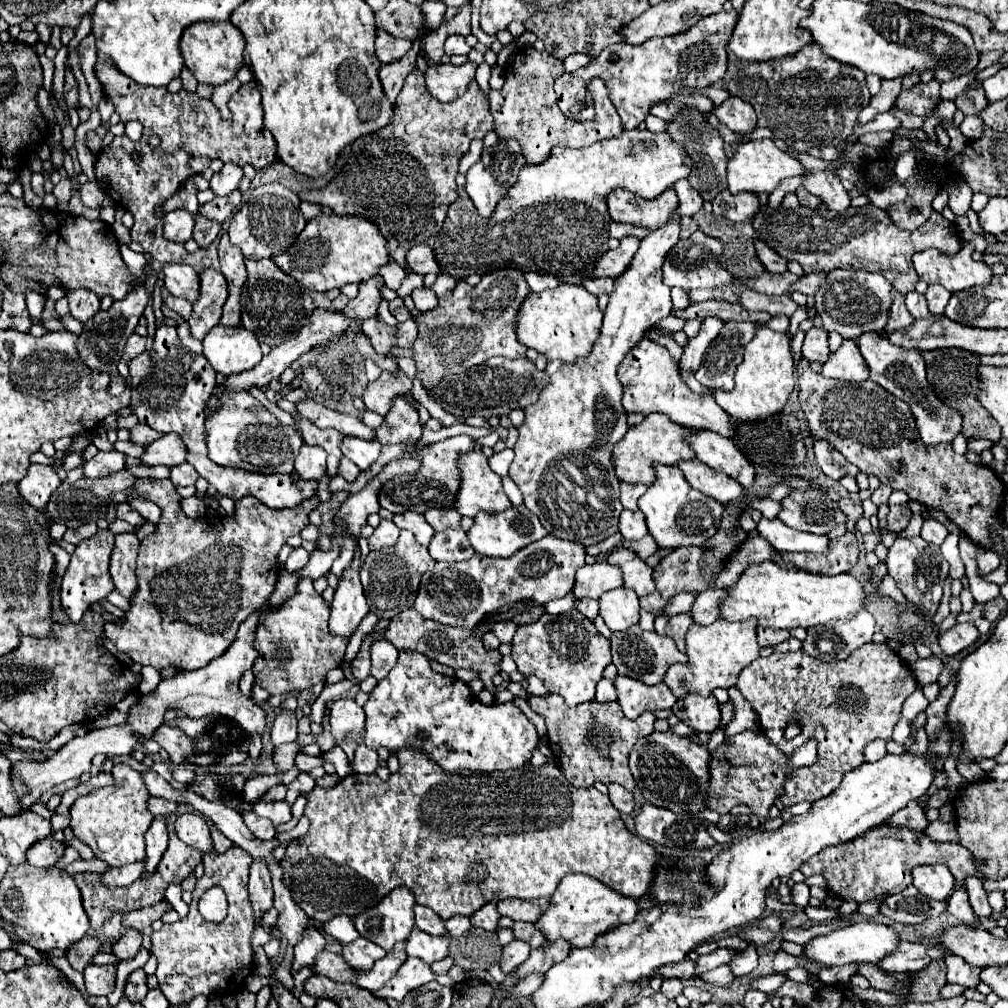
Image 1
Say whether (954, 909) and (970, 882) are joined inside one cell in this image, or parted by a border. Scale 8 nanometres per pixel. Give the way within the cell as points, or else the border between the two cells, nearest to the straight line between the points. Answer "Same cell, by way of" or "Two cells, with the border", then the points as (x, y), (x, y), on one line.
Two cells, with the border (963, 885), (964, 888), (967, 890), (967, 893), (969, 894), (969, 901), (971, 907), (973, 908), (973, 911), (976, 913), (976, 916), (978, 918)

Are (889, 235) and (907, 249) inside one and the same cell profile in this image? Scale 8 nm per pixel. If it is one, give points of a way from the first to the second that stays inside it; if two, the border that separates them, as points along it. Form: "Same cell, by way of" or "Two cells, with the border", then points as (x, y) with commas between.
Same cell, by way of (897, 244)

